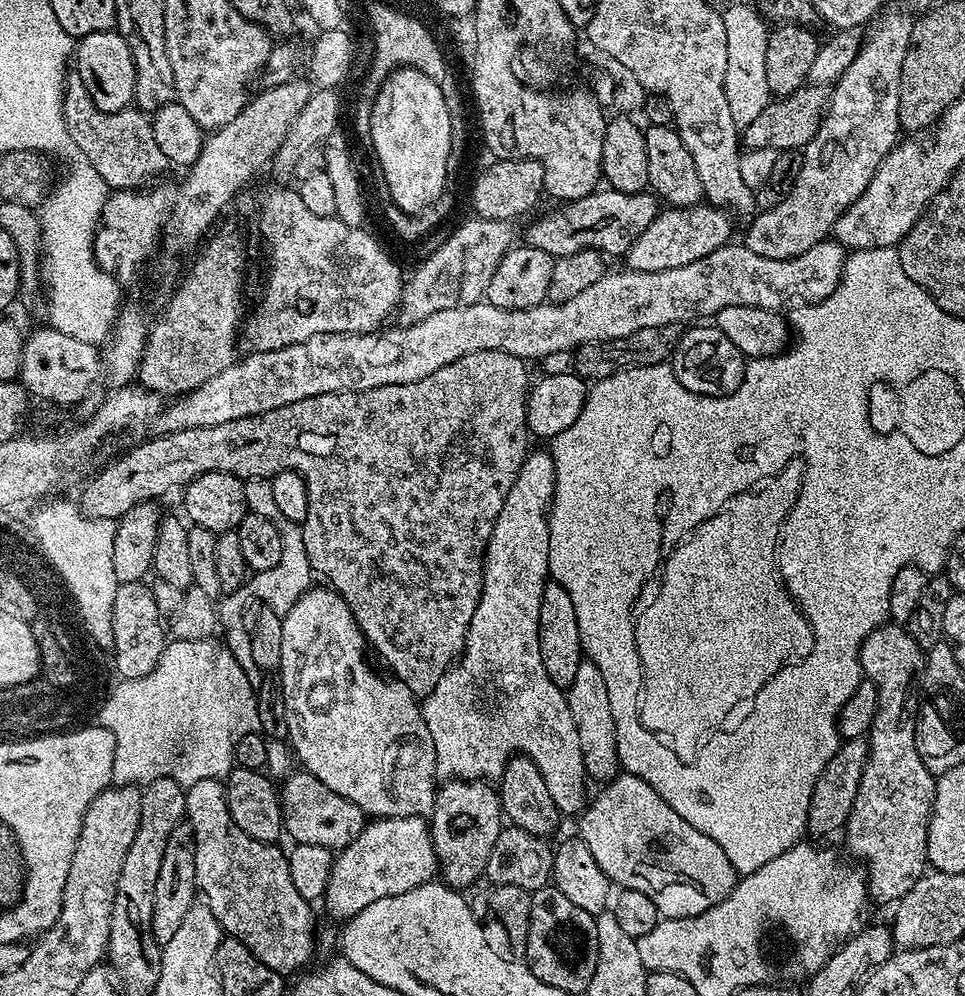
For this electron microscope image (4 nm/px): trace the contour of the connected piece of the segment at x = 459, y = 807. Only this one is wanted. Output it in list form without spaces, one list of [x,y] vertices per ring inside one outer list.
[[[487,780],[443,781],[436,789],[430,827],[443,883],[457,890],[468,890],[476,879],[484,876],[490,850],[494,850],[502,829],[499,791]]]

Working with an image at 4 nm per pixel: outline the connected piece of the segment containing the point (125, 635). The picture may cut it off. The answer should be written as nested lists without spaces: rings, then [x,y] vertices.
[[[141,581],[126,582],[116,585],[114,594],[114,642],[110,649],[112,660],[116,663],[117,677],[120,680],[146,678],[154,666],[158,666],[158,658],[162,658],[166,647],[166,624],[162,621],[158,606],[154,606],[154,594],[147,583]]]

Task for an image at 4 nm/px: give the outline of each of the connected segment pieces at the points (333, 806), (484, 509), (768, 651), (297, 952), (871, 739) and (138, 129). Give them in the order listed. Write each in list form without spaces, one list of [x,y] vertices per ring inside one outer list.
[[[293,770],[283,777],[278,791],[280,812],[284,815],[283,831],[292,844],[326,846],[339,850],[350,846],[350,842],[354,842],[354,838],[362,834],[366,823],[364,812],[354,802],[350,802],[350,799],[342,798],[330,790],[314,774],[305,770]]]
[[[478,350],[474,354],[466,354],[462,358],[458,358],[454,362],[450,362],[450,366],[442,366],[442,370],[434,370],[434,374],[426,374],[426,378],[422,378],[418,382],[406,382],[405,384],[395,384],[394,386],[378,386],[374,390],[362,390],[361,392],[331,392],[330,394],[314,394],[310,398],[302,398],[298,402],[290,402],[284,406],[278,406],[272,410],[266,410],[260,414],[246,416],[242,418],[234,418],[232,422],[222,422],[218,426],[202,426],[201,428],[187,428],[186,430],[178,430],[177,432],[165,432],[163,434],[153,435],[153,440],[144,440],[141,444],[136,444],[129,450],[125,456],[120,456],[110,462],[110,480],[116,482],[128,482],[128,496],[145,496],[148,502],[153,501],[156,496],[164,496],[167,492],[172,492],[176,487],[186,486],[196,476],[201,476],[207,472],[225,472],[226,474],[234,474],[241,478],[270,478],[279,472],[297,472],[306,482],[306,494],[308,495],[308,509],[306,510],[306,518],[302,525],[302,539],[306,546],[306,558],[310,562],[313,573],[317,577],[325,576],[327,587],[339,594],[346,602],[346,606],[350,606],[350,610],[354,614],[354,618],[358,622],[358,626],[362,630],[365,641],[388,663],[387,671],[391,673],[397,680],[401,680],[406,686],[410,686],[410,690],[417,698],[423,698],[428,693],[434,690],[434,686],[438,682],[438,678],[443,672],[447,672],[452,667],[454,661],[464,651],[464,643],[466,642],[466,634],[470,626],[470,618],[474,618],[474,610],[478,606],[478,598],[482,590],[482,582],[484,581],[484,551],[488,549],[488,539],[494,530],[494,522],[498,518],[498,514],[502,510],[502,506],[506,502],[506,494],[510,494],[510,490],[514,486],[514,482],[518,478],[518,474],[522,470],[525,458],[528,457],[530,451],[530,433],[528,431],[528,394],[530,391],[530,379],[528,380],[529,365],[525,361],[520,360],[514,354],[506,354],[502,350]]]
[[[803,459],[786,462],[765,492],[759,492],[757,496],[740,496],[724,516],[716,516],[712,524],[704,524],[704,528],[672,556],[669,572],[664,575],[664,592],[660,592],[660,600],[656,600],[640,620],[640,652],[644,652],[644,664],[648,664],[648,704],[644,704],[644,724],[657,731],[669,732],[676,739],[680,752],[692,752],[704,732],[732,715],[732,704],[751,696],[760,684],[776,675],[780,663],[796,655],[807,657],[812,652],[812,628],[793,611],[771,566],[777,524],[788,519],[803,481]]]
[[[202,780],[194,782],[194,786],[190,786],[184,793],[184,814],[186,823],[194,830],[194,870],[196,871],[196,887],[199,895],[202,897],[203,903],[208,905],[209,910],[214,914],[214,918],[218,918],[221,929],[227,935],[236,936],[238,942],[242,942],[242,946],[246,946],[246,950],[250,950],[250,954],[254,954],[254,958],[258,958],[258,962],[262,962],[262,966],[270,966],[270,970],[280,973],[281,976],[291,977],[291,972],[299,973],[301,970],[309,967],[308,959],[312,956],[312,951],[316,948],[316,920],[312,917],[313,905],[306,899],[302,898],[302,894],[298,894],[298,890],[294,890],[294,882],[290,879],[290,866],[285,849],[279,843],[258,842],[254,838],[250,838],[250,834],[246,834],[246,830],[242,830],[238,826],[238,822],[234,822],[234,818],[230,818],[230,806],[226,802],[226,787],[220,780]]]
[[[885,622],[873,630],[860,651],[863,679],[874,682],[878,690],[878,712],[866,737],[868,761],[842,836],[848,839],[849,850],[866,869],[869,897],[889,905],[900,901],[929,867],[928,827],[937,777],[918,758],[916,716],[913,709],[908,709],[908,691],[913,691],[925,655],[925,649],[914,642],[907,627],[896,622]]]
[[[75,70],[67,73],[64,82],[62,114],[66,130],[70,130],[72,148],[85,156],[83,159],[94,166],[109,189],[139,189],[149,183],[147,180],[151,176],[156,176],[163,168],[169,167],[166,154],[162,154],[162,150],[158,150],[158,142],[154,142],[151,119],[135,106],[117,112],[98,110],[90,94],[86,94],[86,86],[82,86],[82,78],[78,78]]]

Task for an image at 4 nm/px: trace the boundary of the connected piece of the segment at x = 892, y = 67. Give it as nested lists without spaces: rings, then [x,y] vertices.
[[[888,6],[871,21],[867,29],[868,36],[866,32],[854,62],[846,66],[846,70],[831,89],[824,120],[818,126],[818,134],[814,134],[811,142],[802,149],[804,157],[802,170],[798,170],[798,182],[794,182],[788,197],[778,202],[778,206],[763,209],[751,221],[753,224],[748,228],[748,237],[743,237],[742,242],[747,248],[754,250],[754,254],[762,254],[771,260],[788,260],[791,256],[806,254],[810,246],[829,239],[834,222],[838,222],[840,215],[860,197],[862,190],[870,186],[870,178],[874,178],[878,166],[896,147],[902,132],[898,114],[902,62],[906,59],[906,50],[910,46],[914,23],[913,17],[908,17],[909,13],[904,12]]]

